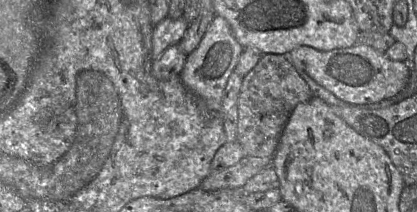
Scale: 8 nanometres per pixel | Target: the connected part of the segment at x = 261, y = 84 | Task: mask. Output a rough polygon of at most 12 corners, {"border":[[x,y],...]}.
{"border":[[289,54],[242,77],[237,141],[272,159],[294,108],[313,93]]}

